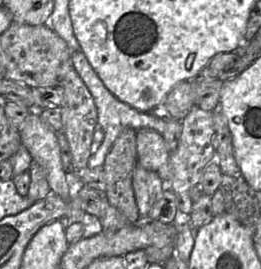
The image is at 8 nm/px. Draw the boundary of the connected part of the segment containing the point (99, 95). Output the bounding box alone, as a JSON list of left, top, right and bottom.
[71,51,166,169]

